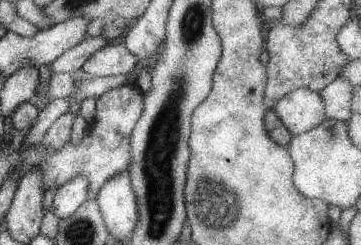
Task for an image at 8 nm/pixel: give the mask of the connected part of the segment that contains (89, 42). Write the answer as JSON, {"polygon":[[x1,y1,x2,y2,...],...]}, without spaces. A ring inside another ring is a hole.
{"polygon":[[103,35,88,37,81,39,75,46,62,52,53,62,48,65,50,72,55,73,73,73,81,68,82,64,91,56,96,50,103,48,109,44]]}

